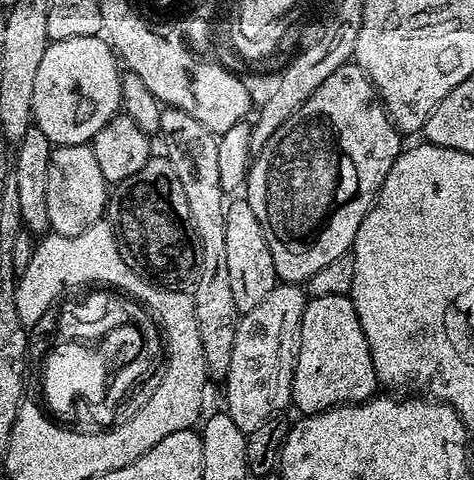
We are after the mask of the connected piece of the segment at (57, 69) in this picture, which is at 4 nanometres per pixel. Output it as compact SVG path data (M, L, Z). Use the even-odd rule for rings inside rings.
M101 35L50 42L35 76L32 122L57 147L88 144L121 111L122 74L118 56Z

